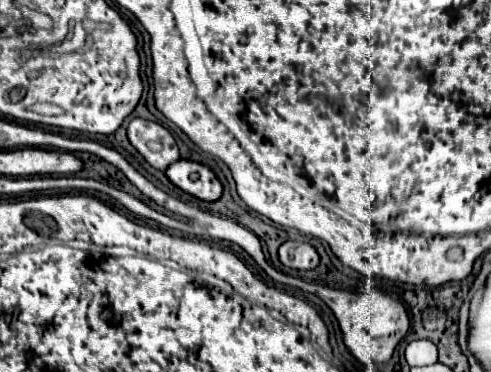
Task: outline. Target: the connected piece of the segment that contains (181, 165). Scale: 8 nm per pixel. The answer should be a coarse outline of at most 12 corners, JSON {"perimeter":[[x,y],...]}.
{"perimeter":[[178,160],[166,176],[204,202],[222,196],[220,180],[198,162]]}

